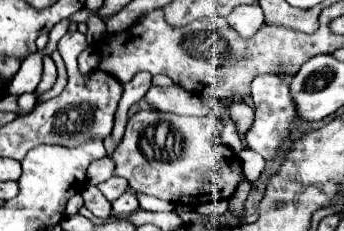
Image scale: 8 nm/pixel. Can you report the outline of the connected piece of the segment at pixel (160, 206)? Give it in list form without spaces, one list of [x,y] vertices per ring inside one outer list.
[[[142,193],[142,197],[138,197],[139,207],[152,212],[170,212],[175,210],[175,204],[151,198],[151,196]]]

